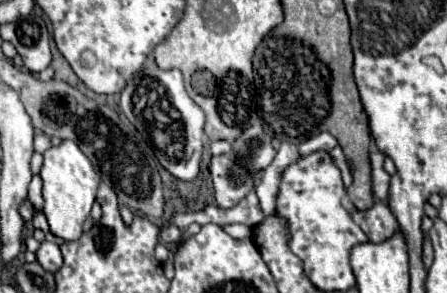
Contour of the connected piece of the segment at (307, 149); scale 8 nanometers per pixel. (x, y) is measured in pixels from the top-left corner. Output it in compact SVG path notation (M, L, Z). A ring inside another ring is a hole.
M319 133L307 141L303 141L299 145L299 153L301 155L311 155L315 151L333 151L333 147L337 145L337 139L331 135L331 133Z

